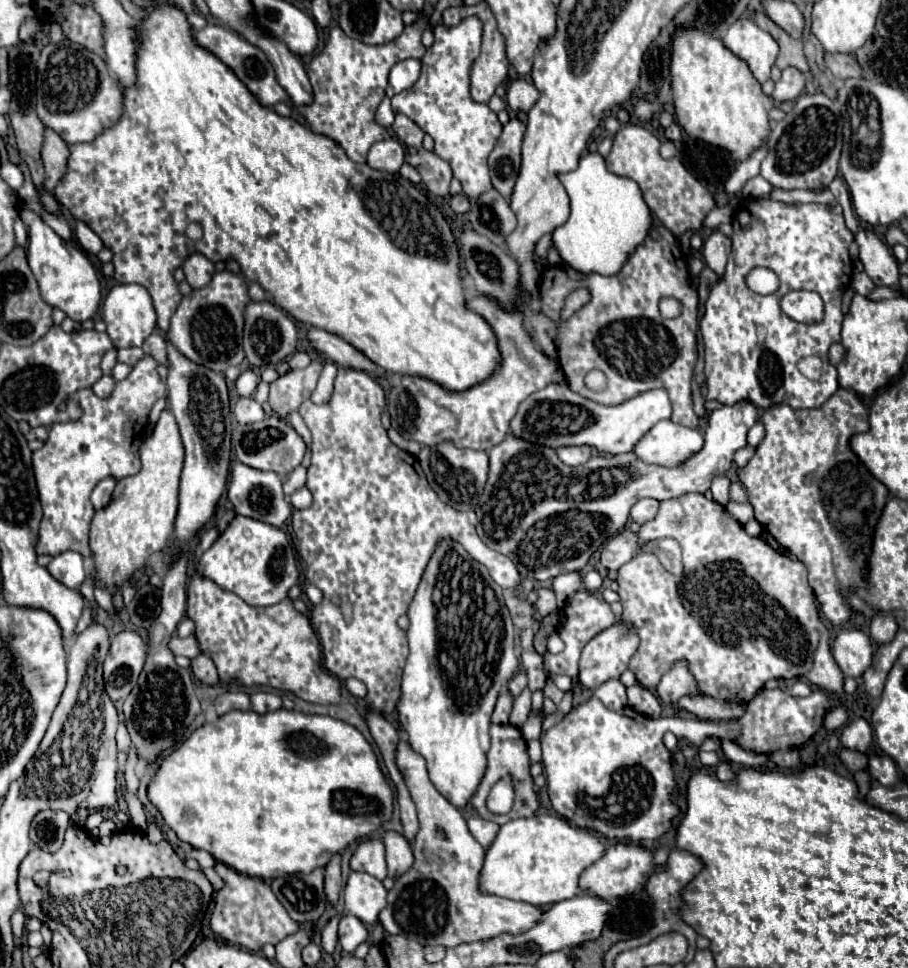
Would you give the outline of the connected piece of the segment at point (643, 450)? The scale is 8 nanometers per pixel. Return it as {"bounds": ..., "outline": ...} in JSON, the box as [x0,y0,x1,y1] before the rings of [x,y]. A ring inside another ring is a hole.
{"bounds":[633,420,703,466],"outline":[[[671,420],[657,422],[633,448],[637,458],[645,464],[679,466],[703,448],[703,436],[699,430],[675,424]]]}

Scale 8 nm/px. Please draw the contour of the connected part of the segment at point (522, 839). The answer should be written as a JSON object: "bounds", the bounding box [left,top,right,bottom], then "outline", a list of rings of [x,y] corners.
{"bounds":[481,814,605,906],"outline":[[[539,814],[509,820],[501,826],[491,848],[487,848],[481,870],[481,890],[535,906],[549,906],[581,896],[583,888],[579,886],[579,876],[603,854],[605,844],[595,832],[571,826],[561,816]]]}

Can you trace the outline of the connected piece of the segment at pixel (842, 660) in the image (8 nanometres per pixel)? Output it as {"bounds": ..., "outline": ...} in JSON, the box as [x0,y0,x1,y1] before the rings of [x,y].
{"bounds":[831,628,873,678],"outline":[[[841,628],[831,646],[833,658],[841,672],[851,678],[859,678],[873,660],[873,646],[865,632],[857,628]]]}

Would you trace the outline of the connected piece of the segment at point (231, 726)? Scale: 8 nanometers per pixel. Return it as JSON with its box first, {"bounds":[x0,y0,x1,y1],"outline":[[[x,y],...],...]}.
{"bounds":[149,708,393,880],"outline":[[[279,708],[279,710],[263,714],[263,716],[253,710],[249,710],[249,712],[231,710],[225,716],[221,716],[217,722],[203,724],[169,758],[165,758],[165,762],[161,764],[153,782],[149,784],[149,798],[157,806],[157,810],[163,814],[165,824],[171,826],[183,842],[189,842],[193,848],[203,848],[203,850],[211,852],[217,862],[223,862],[241,874],[257,876],[263,880],[273,880],[279,876],[299,874],[299,872],[309,874],[315,868],[325,868],[333,854],[341,854],[347,846],[355,844],[357,840],[369,838],[371,832],[379,830],[393,816],[393,790],[391,790],[389,782],[385,780],[385,774],[379,768],[377,756],[375,756],[371,744],[365,740],[365,736],[355,726],[341,722],[337,718],[301,714],[301,712],[285,710],[285,708]]]}

